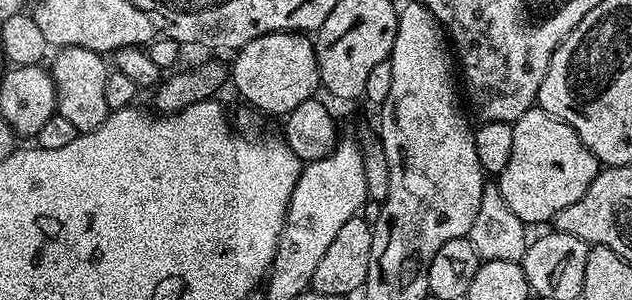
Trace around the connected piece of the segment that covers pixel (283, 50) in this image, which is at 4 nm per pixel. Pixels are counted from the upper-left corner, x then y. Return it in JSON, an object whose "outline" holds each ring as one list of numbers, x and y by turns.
{"outline":[[295,31,267,33,247,41,232,56,231,83,246,99,250,108,258,107,269,115,288,116,308,99,314,98,321,87,317,54,313,48,314,40,308,34]]}

